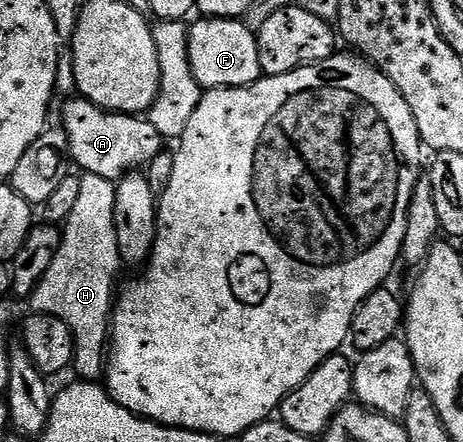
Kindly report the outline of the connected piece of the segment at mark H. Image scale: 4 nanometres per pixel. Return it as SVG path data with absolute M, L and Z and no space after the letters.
M83 174L80 178L80 198L61 228L62 244L48 265L48 273L36 285L28 300L39 315L55 315L64 321L73 335L73 371L84 379L98 380L105 370L109 326L116 286L114 278L120 268L114 206L115 184L104 177Z

